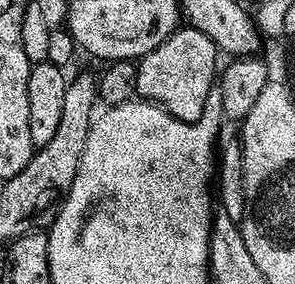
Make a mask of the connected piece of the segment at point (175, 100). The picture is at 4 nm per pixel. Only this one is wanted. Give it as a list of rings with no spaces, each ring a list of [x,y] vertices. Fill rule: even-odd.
[[[189,25],[179,26],[152,53],[137,60],[136,92],[143,100],[157,103],[172,117],[195,123],[206,112],[220,71],[220,50],[204,33]]]

